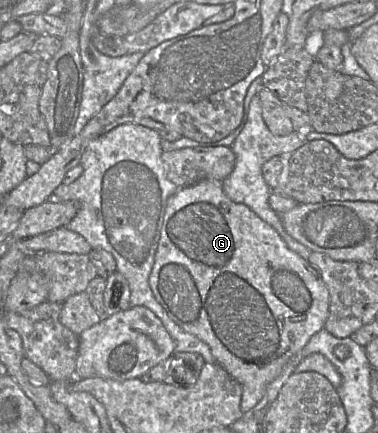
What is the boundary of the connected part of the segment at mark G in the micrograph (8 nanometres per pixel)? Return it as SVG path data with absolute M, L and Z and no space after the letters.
M203 180L195 185L181 188L168 198L161 238L149 276L149 285L154 297L168 316L184 331L205 342L210 347L217 364L241 385L240 407L243 413L253 409L265 396L268 385L278 377L284 366L304 348L314 334L324 328L329 314L329 292L317 267L290 250L277 231L259 218L249 207L229 199L223 191L222 181L217 180Z

